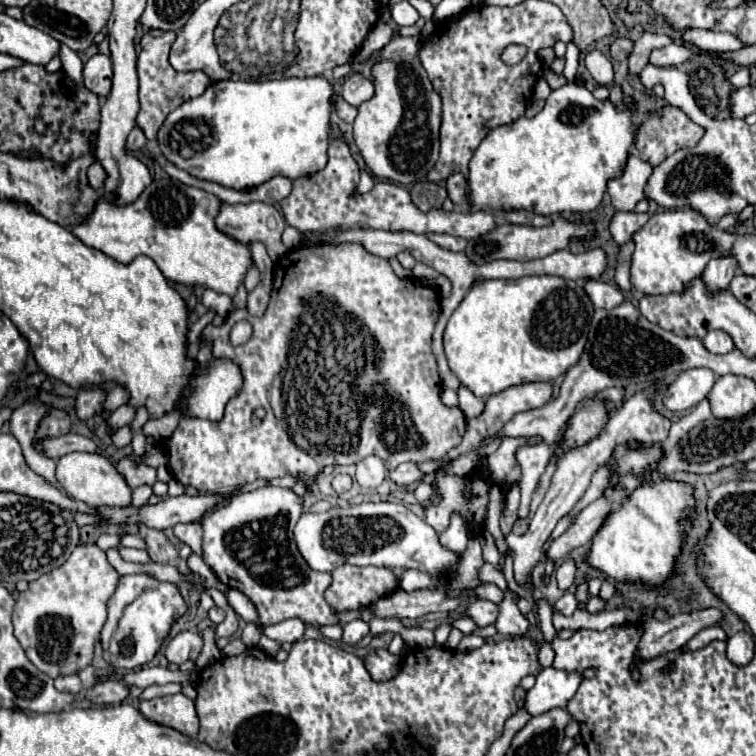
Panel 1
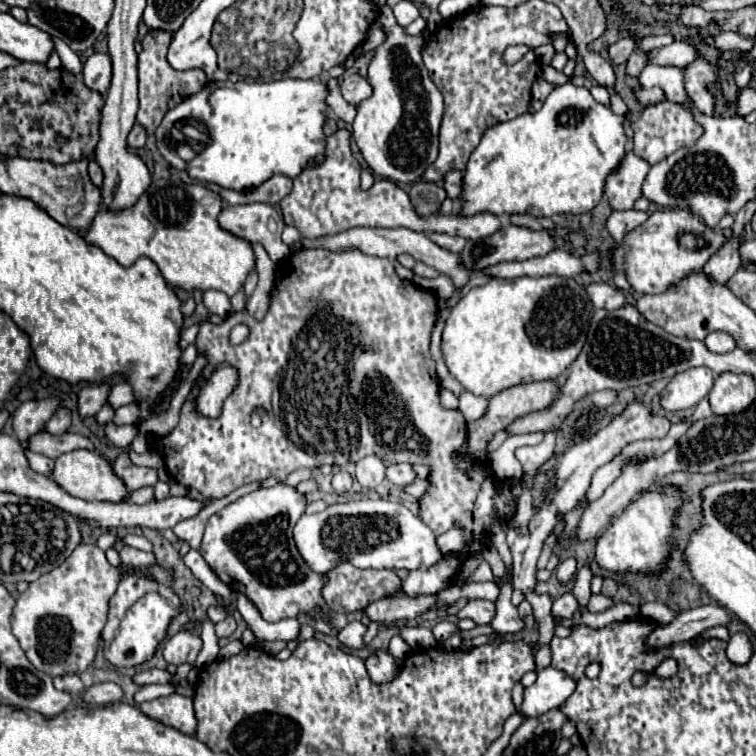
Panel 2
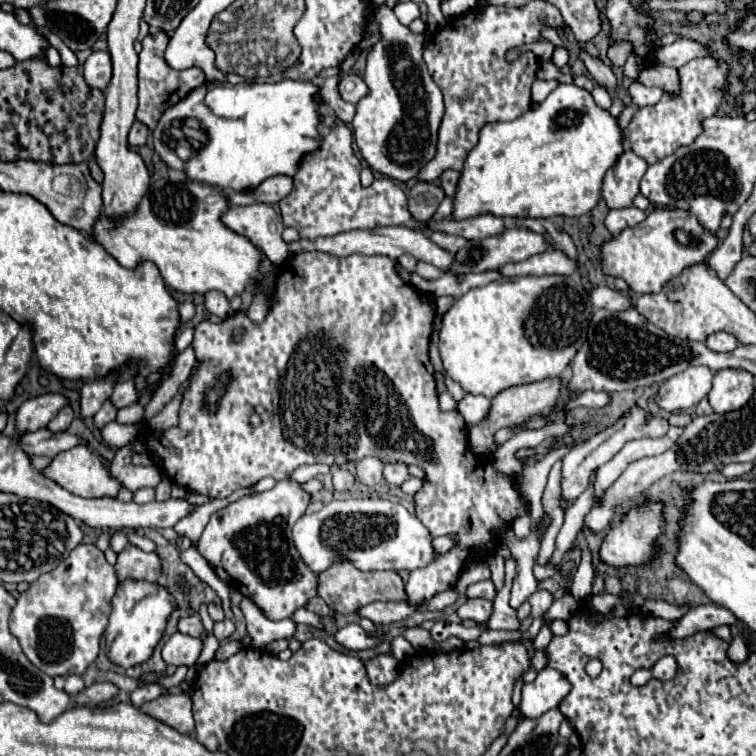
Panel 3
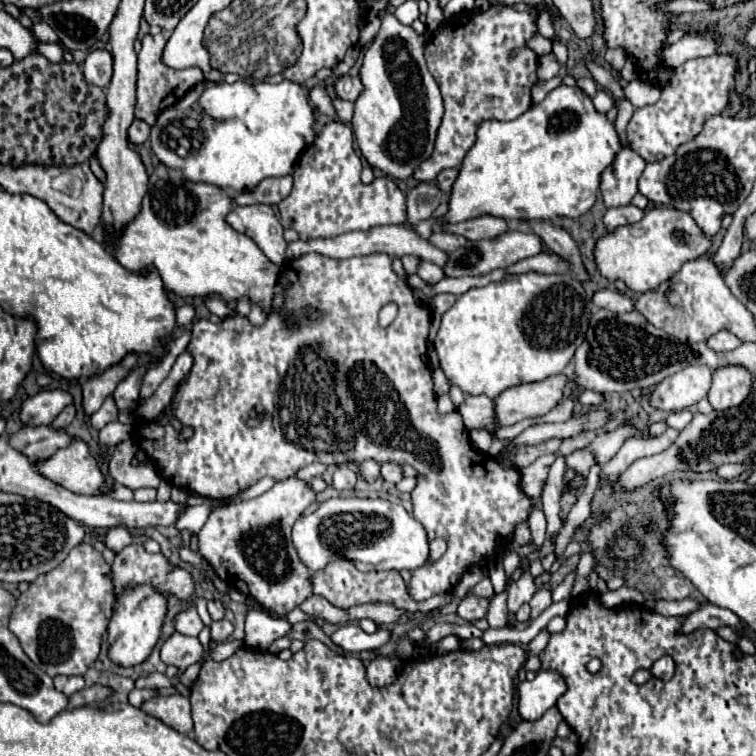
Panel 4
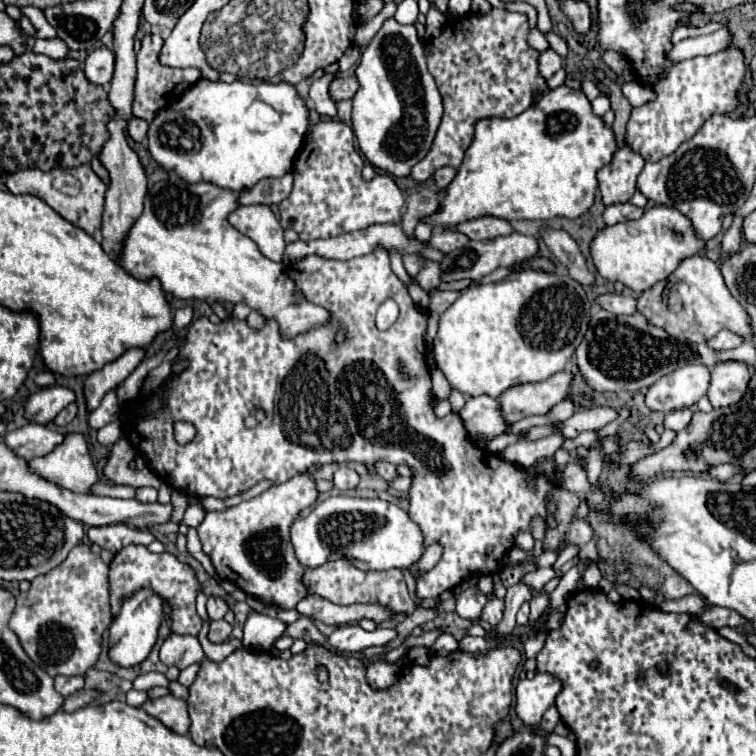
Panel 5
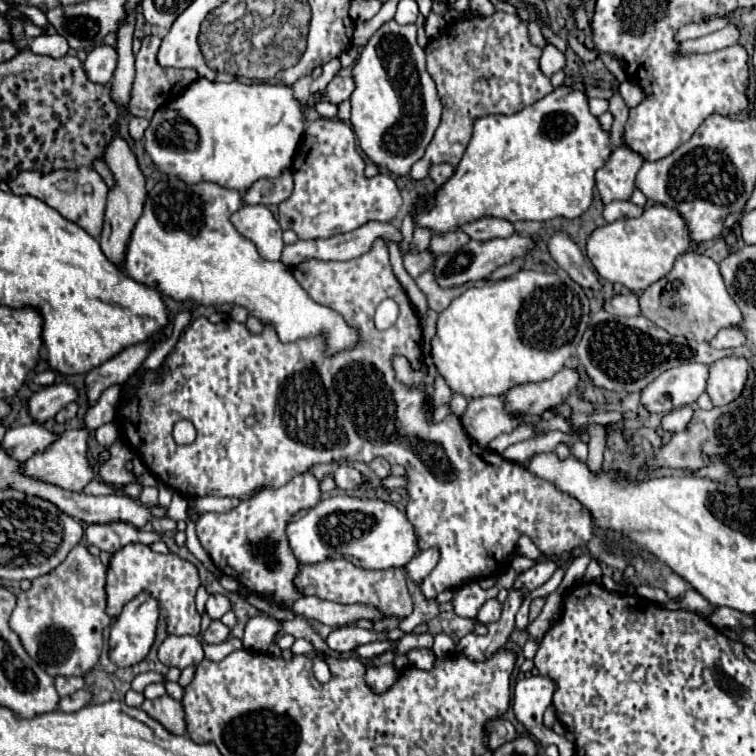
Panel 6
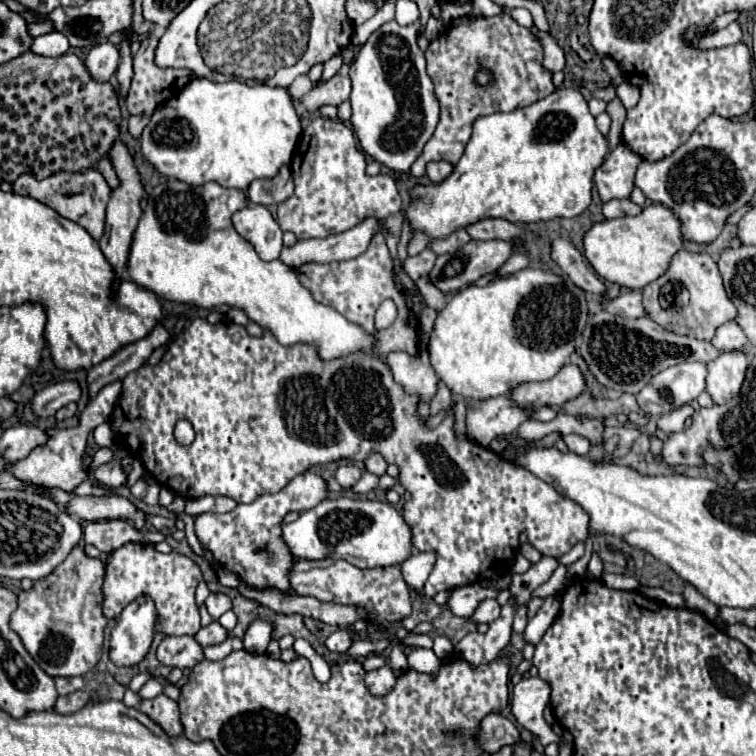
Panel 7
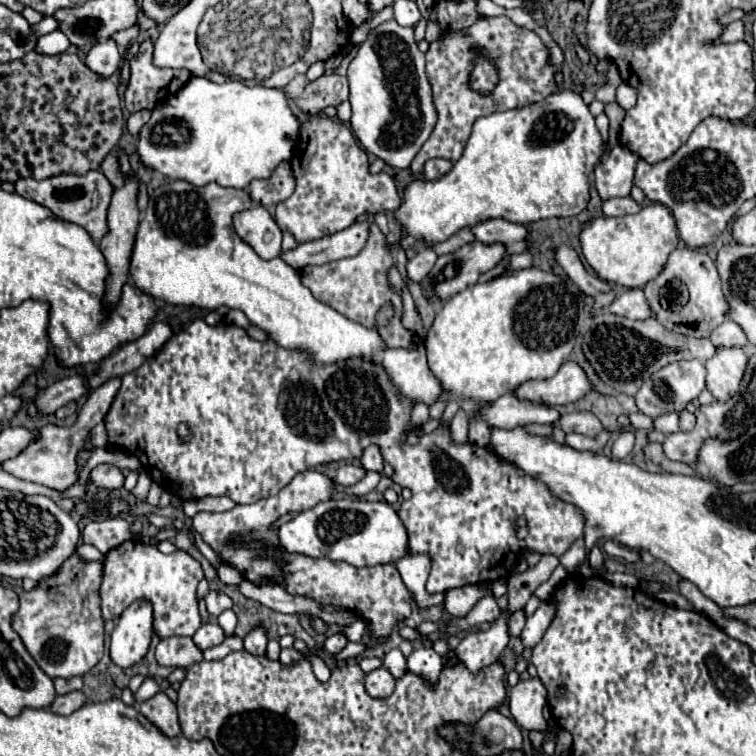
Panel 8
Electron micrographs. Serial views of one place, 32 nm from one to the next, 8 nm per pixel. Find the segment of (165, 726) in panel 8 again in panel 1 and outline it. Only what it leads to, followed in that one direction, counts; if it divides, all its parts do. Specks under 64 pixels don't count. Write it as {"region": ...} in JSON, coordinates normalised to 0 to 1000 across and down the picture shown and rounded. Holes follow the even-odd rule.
{"region":[[[243,918],[233,921],[206,921],[201,926],[185,929],[185,942],[190,950],[230,963],[246,974],[259,976],[265,963],[265,950],[259,947],[259,931]]]}

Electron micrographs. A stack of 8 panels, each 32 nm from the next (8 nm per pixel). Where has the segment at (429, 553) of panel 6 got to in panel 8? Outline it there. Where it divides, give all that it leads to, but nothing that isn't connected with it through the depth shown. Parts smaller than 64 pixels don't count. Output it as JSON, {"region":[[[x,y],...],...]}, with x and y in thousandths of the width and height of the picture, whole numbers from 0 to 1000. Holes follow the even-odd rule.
{"region":[[[534,735],[532,741],[524,743],[524,751],[537,772],[537,778],[548,786],[548,794],[553,796],[556,804],[566,804],[566,802],[585,802],[587,796],[587,786],[563,786],[561,775],[566,767],[566,746],[571,746],[571,735]]]}

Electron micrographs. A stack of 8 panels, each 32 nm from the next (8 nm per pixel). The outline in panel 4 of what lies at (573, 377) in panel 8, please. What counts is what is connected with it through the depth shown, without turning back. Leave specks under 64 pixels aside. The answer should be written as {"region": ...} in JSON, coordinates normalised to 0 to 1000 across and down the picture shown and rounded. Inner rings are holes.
{"region":[[[728,497],[717,505],[688,508],[656,524],[656,561],[677,563],[693,553],[725,548],[741,529],[749,497]]]}

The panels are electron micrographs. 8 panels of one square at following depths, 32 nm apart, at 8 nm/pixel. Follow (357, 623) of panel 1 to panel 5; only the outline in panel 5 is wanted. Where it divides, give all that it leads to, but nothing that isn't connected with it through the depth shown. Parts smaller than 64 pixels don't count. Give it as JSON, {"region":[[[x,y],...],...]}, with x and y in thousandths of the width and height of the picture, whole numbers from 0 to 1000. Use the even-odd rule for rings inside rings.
{"region":[[[455,825],[442,833],[434,847],[437,854],[452,862],[479,862],[489,854],[507,854],[525,843],[522,832],[497,832],[492,836],[479,833],[474,825]]]}

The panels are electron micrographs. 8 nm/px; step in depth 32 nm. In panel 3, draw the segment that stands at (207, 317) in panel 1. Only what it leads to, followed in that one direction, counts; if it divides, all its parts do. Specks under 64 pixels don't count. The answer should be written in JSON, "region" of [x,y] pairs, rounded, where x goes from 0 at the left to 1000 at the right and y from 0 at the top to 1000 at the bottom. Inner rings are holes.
{"region":[[[257,433],[243,434],[230,450],[230,456],[233,460],[233,466],[239,467],[247,459],[250,459],[255,451],[257,446]]]}

